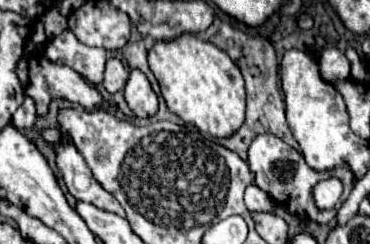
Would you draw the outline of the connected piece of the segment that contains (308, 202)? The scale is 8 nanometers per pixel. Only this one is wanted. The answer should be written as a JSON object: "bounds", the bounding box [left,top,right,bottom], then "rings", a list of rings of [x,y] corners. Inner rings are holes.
{"bounds":[248,133,354,223],"rings":[[[262,133],[262,135],[256,135],[256,137],[254,137],[254,141],[252,141],[250,147],[248,147],[248,165],[250,165],[252,173],[256,175],[256,185],[258,185],[260,189],[264,189],[280,207],[284,207],[290,215],[296,215],[296,213],[302,213],[302,211],[304,211],[304,213],[308,213],[308,217],[310,217],[312,221],[318,221],[318,223],[328,223],[328,221],[332,221],[332,219],[336,217],[336,209],[338,209],[338,207],[328,209],[328,211],[318,209],[316,203],[314,203],[314,197],[312,197],[314,183],[318,183],[318,181],[322,181],[322,179],[332,179],[332,177],[340,179],[342,185],[344,185],[344,193],[342,193],[342,197],[340,197],[340,203],[346,201],[346,197],[350,195],[350,191],[352,191],[352,187],[354,187],[354,173],[352,173],[350,169],[346,169],[346,167],[336,167],[336,169],[332,169],[330,173],[318,173],[318,171],[314,171],[312,167],[306,165],[304,157],[302,157],[296,149],[290,151],[290,145],[284,143],[282,139],[278,139],[276,135],[272,135],[272,133]]]}

